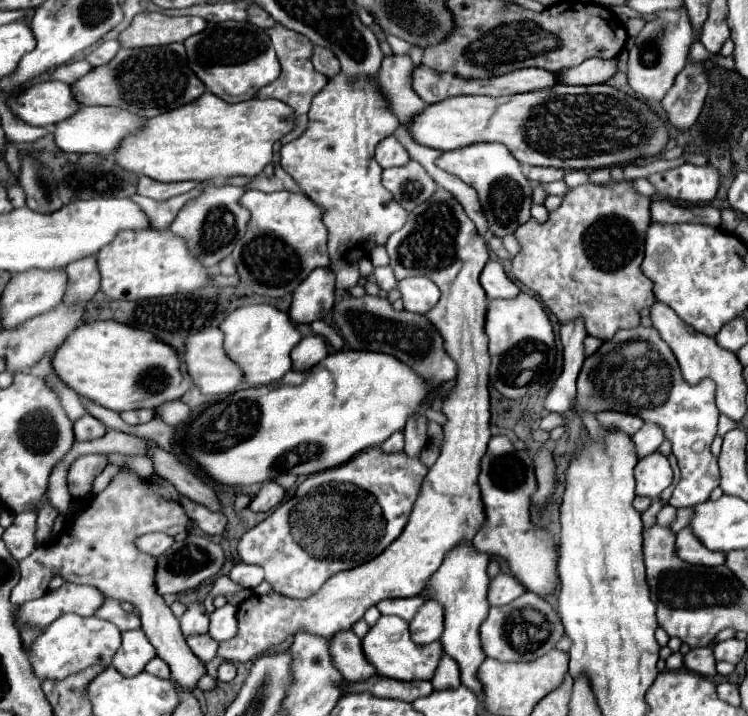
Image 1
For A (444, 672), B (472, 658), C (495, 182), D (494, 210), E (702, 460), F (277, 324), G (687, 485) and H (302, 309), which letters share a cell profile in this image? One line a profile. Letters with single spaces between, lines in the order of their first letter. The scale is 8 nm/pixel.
A
B
C D
E G
F
H

